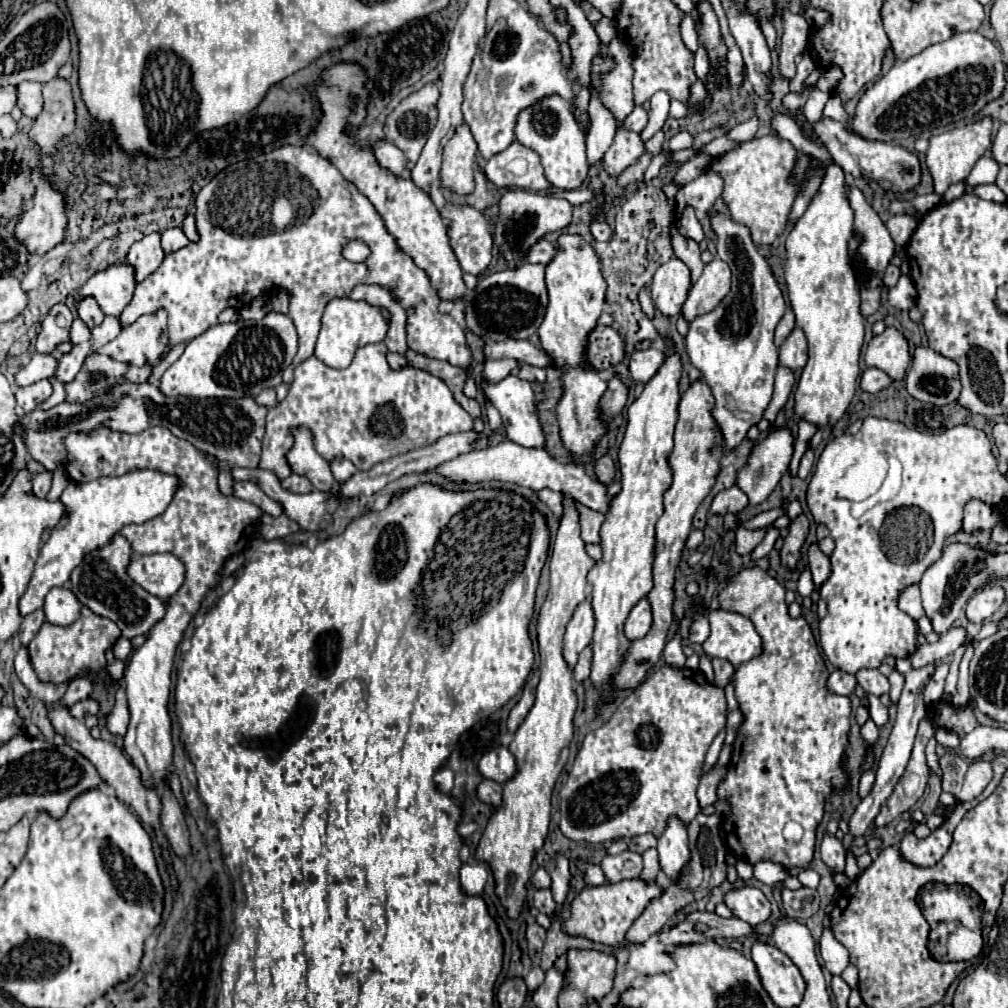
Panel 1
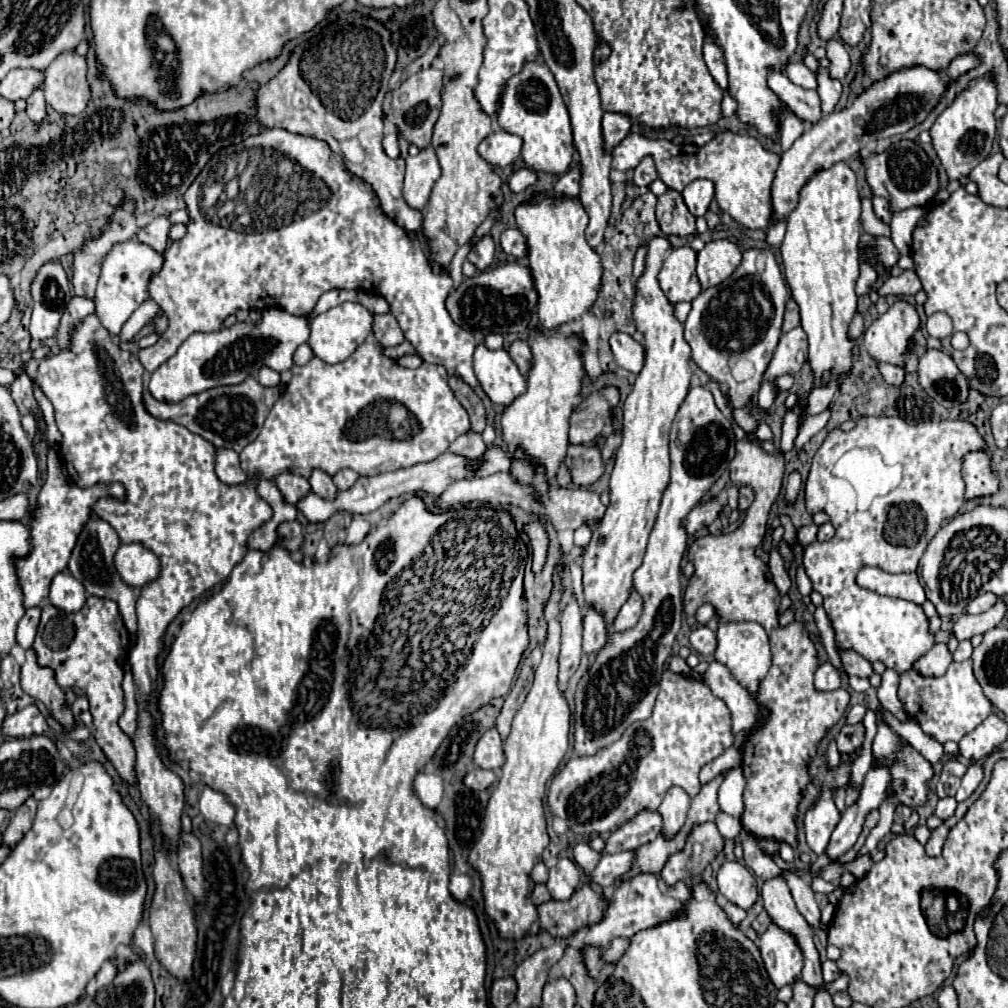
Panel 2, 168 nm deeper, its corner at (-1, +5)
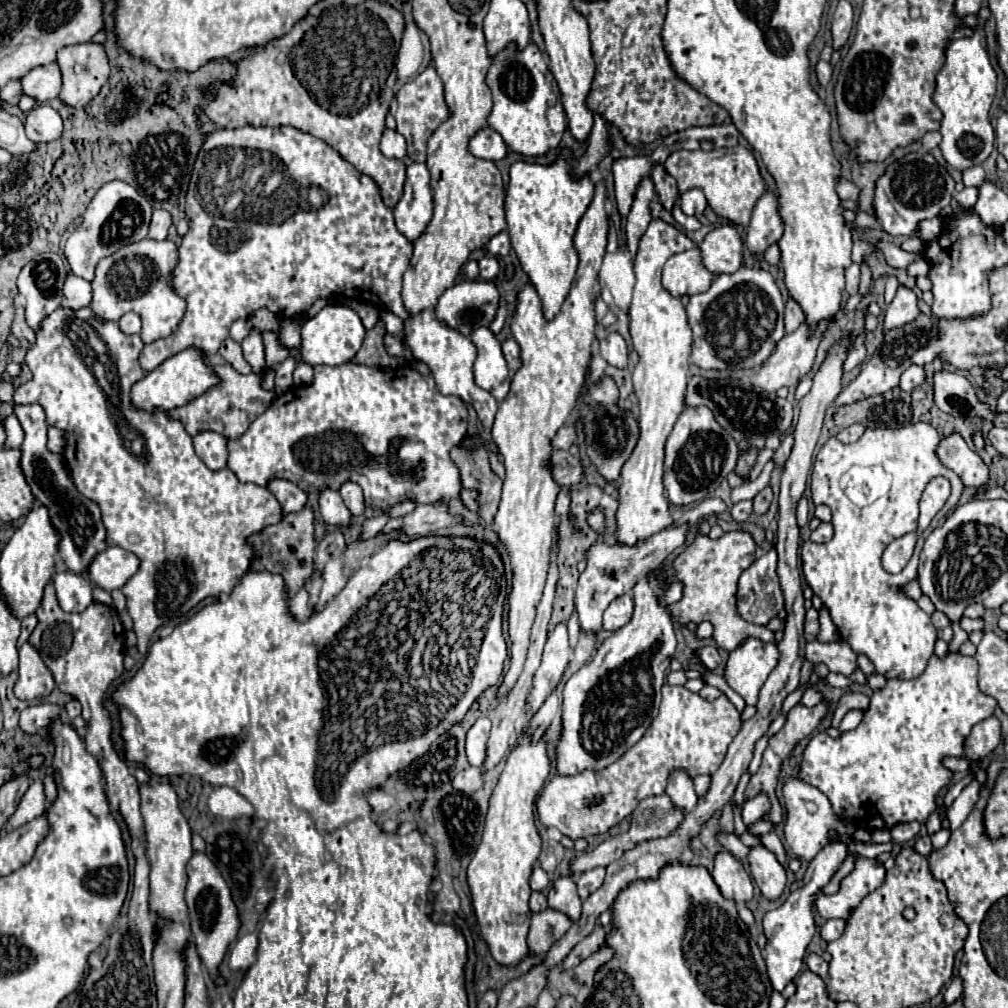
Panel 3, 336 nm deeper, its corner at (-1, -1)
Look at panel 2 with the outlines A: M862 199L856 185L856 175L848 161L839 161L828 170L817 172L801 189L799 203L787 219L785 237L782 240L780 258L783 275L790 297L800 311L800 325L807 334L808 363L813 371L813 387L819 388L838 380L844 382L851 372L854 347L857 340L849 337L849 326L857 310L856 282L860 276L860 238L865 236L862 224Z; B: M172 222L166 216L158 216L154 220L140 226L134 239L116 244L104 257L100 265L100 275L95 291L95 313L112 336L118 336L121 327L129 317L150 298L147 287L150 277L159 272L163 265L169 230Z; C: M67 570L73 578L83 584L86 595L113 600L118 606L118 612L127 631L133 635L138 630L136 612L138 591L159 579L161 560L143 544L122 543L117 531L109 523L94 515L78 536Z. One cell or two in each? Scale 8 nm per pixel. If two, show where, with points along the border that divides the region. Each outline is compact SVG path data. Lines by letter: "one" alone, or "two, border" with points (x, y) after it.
A: one
B: two, border (135, 239), (146, 243), (163, 255)
C: two, border (121, 542), (113, 556), (114, 567), (120, 577), (137, 591)

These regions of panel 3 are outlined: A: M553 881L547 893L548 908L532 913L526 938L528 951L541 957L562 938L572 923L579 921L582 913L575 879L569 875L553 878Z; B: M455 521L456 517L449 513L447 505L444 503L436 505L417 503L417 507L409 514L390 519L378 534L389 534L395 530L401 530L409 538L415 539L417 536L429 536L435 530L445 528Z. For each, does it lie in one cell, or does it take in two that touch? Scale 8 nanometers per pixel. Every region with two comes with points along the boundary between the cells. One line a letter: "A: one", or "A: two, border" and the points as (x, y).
A: two, border (548, 908), (560, 911), (572, 922)
B: one

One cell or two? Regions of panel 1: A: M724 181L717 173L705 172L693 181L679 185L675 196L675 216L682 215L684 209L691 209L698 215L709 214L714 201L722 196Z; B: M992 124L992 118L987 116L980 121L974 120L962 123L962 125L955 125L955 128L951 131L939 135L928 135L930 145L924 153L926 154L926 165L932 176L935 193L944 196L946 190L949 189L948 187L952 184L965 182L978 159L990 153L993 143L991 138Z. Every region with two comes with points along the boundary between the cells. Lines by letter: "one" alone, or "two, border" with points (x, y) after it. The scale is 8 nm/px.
A: one
B: one

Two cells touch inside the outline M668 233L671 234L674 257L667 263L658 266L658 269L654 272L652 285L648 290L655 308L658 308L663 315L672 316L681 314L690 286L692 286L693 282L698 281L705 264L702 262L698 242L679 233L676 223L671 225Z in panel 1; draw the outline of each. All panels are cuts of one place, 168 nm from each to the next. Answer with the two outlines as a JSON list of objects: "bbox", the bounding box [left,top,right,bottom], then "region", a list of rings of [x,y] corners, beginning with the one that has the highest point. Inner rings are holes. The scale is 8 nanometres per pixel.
[{"bbox":[668,223,705,282],"region":[[[676,223],[671,225],[668,233],[671,234],[671,245],[674,256],[684,261],[684,264],[690,269],[691,282],[698,281],[705,265],[702,262],[698,242],[684,237],[684,235],[679,233]]]},{"bbox":[648,256,693,316],"region":[[[674,256],[667,263],[659,265],[651,283],[648,290],[655,308],[666,316],[681,314],[693,284],[690,269],[684,261]]]}]

